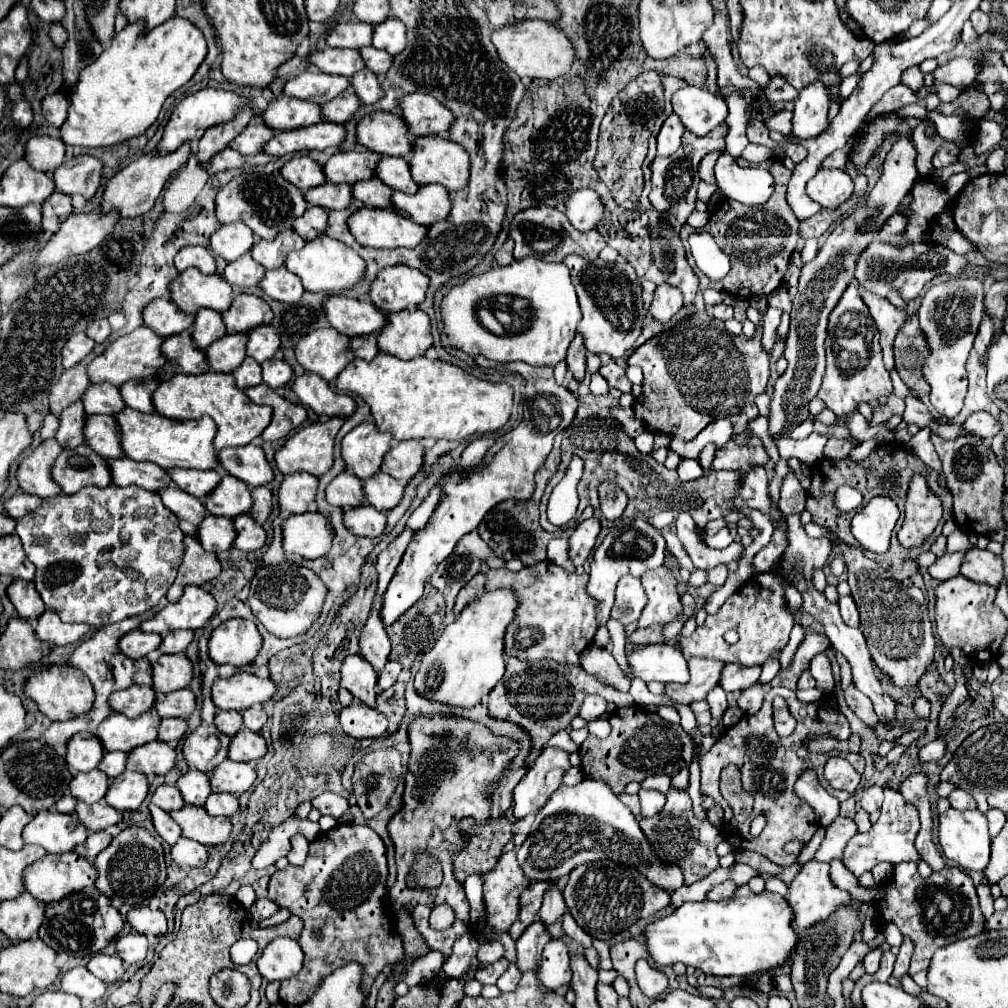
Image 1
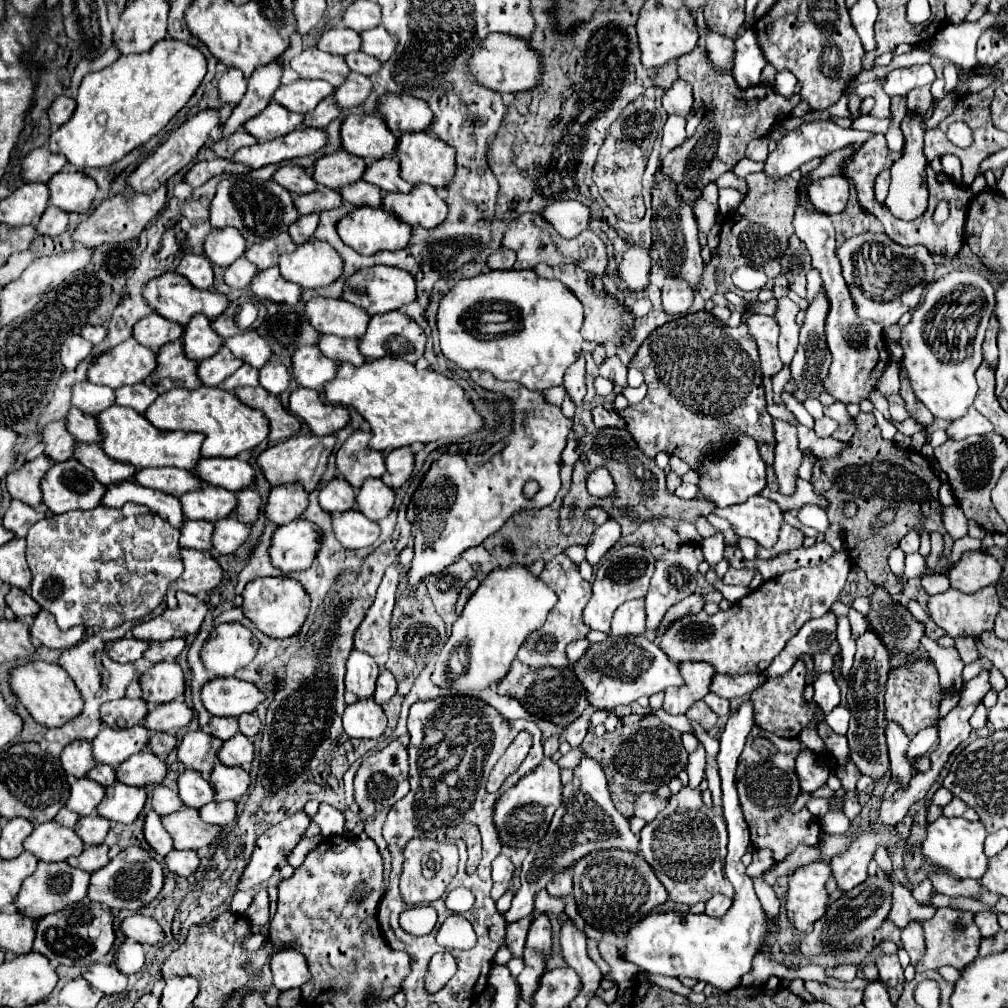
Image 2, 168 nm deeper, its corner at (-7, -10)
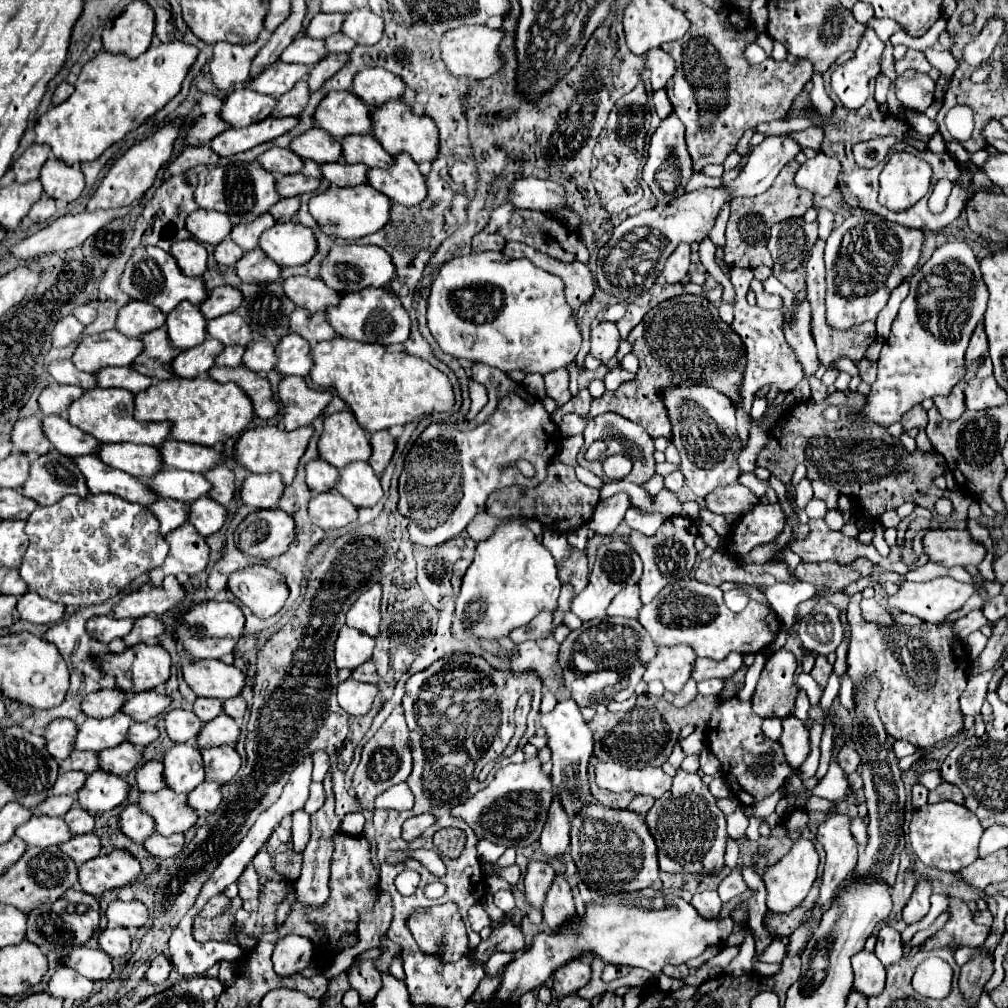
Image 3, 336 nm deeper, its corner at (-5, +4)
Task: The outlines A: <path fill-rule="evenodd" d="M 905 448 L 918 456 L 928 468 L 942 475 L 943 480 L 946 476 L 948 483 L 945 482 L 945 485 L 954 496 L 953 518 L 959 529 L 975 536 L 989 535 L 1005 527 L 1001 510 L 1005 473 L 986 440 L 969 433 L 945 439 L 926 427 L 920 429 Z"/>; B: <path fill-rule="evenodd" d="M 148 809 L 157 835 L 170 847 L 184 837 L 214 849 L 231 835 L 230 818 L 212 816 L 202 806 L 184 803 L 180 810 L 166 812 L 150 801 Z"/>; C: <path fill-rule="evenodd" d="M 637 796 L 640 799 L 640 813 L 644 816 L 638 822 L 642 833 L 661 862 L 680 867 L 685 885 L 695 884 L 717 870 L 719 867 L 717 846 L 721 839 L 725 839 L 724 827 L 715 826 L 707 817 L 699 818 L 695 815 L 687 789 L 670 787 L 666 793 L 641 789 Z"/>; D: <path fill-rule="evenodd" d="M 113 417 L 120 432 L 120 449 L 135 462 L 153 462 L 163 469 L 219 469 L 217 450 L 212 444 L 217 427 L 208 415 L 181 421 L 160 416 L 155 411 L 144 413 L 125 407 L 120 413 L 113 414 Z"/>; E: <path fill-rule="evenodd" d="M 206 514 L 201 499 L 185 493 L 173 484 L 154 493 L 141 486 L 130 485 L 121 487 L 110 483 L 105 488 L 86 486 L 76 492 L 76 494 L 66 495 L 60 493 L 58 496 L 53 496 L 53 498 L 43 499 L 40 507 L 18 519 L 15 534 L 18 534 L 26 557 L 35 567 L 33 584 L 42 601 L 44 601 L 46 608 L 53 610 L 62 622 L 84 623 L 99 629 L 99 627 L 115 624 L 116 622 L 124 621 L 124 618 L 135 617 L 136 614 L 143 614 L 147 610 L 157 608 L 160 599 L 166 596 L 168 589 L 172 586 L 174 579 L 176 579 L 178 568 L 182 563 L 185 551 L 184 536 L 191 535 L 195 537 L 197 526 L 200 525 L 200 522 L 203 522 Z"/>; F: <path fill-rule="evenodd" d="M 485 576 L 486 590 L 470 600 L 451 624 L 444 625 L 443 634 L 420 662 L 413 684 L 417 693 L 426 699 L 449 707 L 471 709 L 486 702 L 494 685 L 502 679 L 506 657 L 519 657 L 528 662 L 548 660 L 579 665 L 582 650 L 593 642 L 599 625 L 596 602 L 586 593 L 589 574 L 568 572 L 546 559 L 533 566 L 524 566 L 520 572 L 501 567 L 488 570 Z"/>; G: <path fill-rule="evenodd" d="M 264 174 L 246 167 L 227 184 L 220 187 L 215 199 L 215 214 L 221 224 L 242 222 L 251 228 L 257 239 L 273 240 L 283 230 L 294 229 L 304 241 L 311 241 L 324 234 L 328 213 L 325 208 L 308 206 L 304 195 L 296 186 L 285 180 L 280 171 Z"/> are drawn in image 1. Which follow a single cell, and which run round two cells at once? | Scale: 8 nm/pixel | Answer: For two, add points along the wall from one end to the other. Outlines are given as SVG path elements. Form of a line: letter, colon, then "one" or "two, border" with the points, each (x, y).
A: two, border (930, 432), (929, 440), (939, 457), (942, 474)
B: two, border (169, 812), (171, 819), (180, 828), (182, 836)
C: two, border (665, 793), (665, 801), (661, 808), (653, 815), (644, 817)
D: one
E: two, border (155, 493), (159, 496), (161, 502), (175, 515), (181, 532), (184, 535)
F: two, border (486, 590), (509, 587), (519, 597), (514, 616), (504, 634), (506, 656)
G: two, border (308, 206), (291, 223), (292, 228)

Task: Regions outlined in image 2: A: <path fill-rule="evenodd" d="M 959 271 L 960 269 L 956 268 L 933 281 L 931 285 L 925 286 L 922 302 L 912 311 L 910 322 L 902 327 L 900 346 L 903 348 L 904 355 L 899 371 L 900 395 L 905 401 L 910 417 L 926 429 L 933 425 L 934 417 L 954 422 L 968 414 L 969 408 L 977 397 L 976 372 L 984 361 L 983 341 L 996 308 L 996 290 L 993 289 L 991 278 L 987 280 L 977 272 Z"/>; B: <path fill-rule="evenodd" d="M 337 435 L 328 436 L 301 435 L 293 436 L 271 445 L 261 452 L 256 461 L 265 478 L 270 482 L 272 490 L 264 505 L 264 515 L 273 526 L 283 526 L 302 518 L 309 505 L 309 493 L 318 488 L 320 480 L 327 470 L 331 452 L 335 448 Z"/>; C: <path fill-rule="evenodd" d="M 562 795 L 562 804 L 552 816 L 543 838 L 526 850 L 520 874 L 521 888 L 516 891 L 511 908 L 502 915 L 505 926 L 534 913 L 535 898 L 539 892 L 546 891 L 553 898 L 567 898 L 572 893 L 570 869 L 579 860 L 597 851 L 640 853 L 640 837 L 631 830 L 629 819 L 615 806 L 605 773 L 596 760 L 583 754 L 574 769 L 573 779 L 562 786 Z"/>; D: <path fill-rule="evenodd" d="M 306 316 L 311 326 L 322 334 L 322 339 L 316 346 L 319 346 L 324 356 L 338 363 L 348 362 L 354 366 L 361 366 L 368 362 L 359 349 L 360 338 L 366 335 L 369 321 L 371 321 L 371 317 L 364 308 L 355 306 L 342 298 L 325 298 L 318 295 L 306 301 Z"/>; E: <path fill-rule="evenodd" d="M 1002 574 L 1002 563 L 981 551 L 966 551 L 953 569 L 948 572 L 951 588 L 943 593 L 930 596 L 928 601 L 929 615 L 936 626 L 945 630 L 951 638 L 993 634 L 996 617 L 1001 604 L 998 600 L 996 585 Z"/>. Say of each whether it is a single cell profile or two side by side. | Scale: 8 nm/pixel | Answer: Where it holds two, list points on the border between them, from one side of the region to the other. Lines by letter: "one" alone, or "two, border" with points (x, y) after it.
A: two, border (901, 368), (906, 371), (912, 392), (934, 416)
B: two, border (272, 487), (284, 483), (299, 482), (308, 493)
C: two, border (569, 871), (565, 870), (556, 875), (546, 885), (546, 890)
D: two, border (322, 335), (332, 334), (338, 337), (359, 339)
E: two, border (995, 585), (986, 585), (972, 593), (951, 587)

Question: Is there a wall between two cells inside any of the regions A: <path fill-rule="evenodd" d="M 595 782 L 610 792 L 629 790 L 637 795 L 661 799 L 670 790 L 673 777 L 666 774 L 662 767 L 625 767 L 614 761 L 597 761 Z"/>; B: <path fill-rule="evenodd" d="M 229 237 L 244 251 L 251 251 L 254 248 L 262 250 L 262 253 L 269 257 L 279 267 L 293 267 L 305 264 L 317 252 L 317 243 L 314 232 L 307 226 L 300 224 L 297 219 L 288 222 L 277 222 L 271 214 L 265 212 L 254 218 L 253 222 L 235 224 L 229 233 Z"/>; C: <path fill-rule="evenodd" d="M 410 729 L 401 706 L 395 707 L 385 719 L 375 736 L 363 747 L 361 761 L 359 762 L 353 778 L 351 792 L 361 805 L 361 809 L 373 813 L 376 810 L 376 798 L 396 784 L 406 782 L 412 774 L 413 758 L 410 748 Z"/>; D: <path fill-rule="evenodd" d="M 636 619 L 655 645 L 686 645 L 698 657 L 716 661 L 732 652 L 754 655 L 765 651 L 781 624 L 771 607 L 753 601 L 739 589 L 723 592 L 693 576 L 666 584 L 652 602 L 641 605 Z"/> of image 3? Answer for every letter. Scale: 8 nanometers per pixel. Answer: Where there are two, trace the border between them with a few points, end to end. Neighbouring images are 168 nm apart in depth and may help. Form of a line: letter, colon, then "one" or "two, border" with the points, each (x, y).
A: one
B: two, border (276, 221), (257, 238), (258, 247)
C: one
D: two, border (724, 592), (722, 601), (735, 612), (743, 609), (751, 599)

